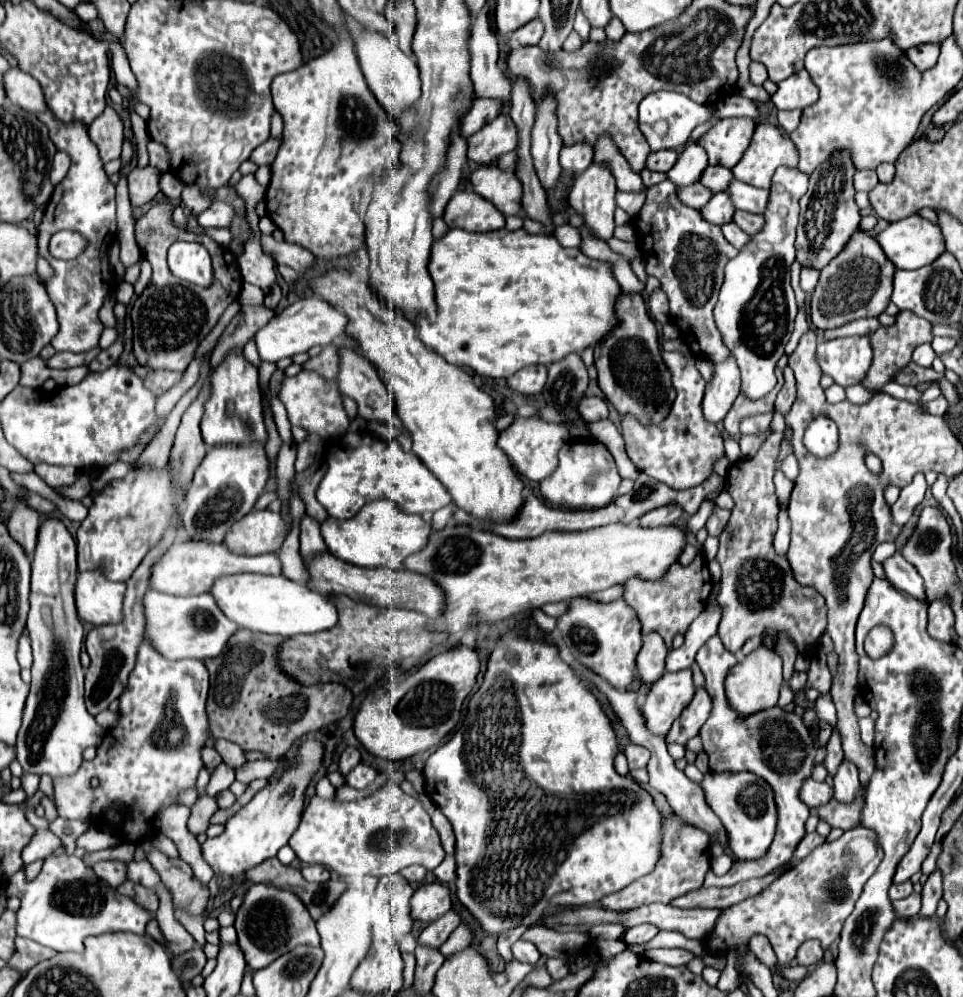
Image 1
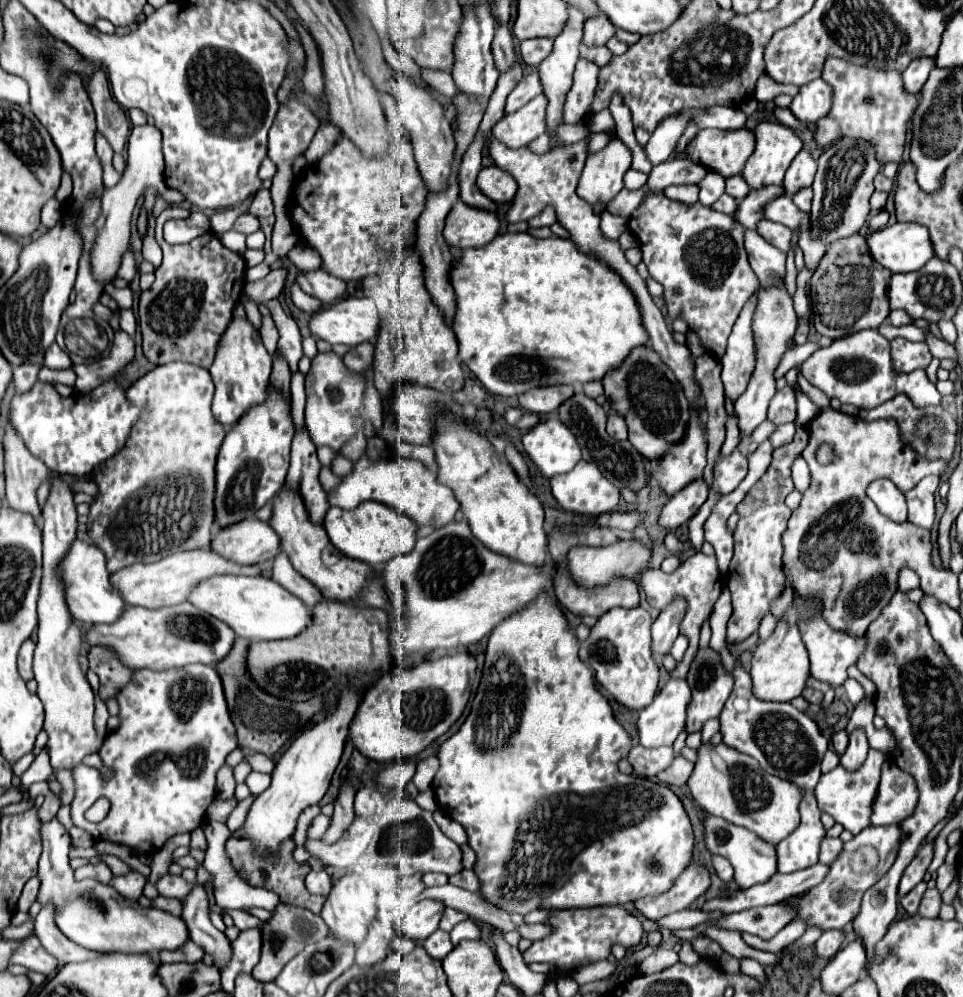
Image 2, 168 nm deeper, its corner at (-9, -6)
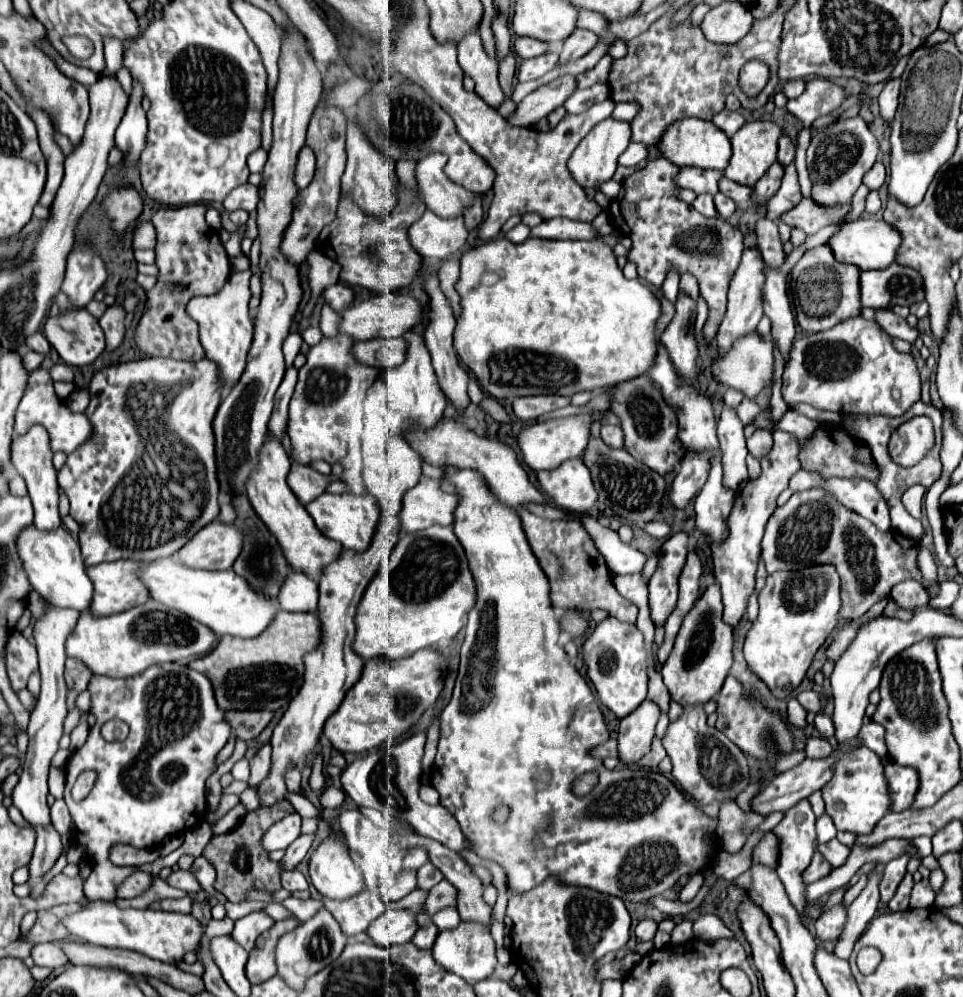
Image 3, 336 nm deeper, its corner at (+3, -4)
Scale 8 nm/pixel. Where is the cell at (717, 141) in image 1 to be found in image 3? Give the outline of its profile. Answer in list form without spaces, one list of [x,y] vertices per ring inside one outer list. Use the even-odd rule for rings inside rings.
[[[684,119],[680,123],[672,123],[672,127],[668,127],[668,131],[664,131],[662,141],[660,141],[660,151],[664,153],[664,157],[668,161],[676,163],[678,167],[692,165],[692,167],[700,167],[700,169],[724,171],[730,163],[730,157],[732,157],[732,143],[730,143],[728,135],[724,135],[710,121]]]

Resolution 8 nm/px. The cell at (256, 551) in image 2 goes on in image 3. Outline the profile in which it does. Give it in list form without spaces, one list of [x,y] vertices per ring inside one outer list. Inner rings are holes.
[[[214,519],[200,529],[176,555],[176,559],[192,569],[230,569],[244,545],[244,533],[236,525]]]

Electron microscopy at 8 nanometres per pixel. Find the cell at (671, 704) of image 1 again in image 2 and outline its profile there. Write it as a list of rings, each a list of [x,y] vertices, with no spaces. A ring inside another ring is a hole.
[[[670,679],[656,695],[652,705],[640,711],[638,735],[640,745],[656,749],[672,745],[686,725],[686,707],[690,701],[690,687],[684,679]]]

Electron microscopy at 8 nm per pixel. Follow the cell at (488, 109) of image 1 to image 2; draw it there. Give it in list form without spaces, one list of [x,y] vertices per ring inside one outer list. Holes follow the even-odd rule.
[[[536,71],[526,75],[516,87],[514,91],[508,95],[508,103],[506,103],[506,113],[514,113],[516,109],[520,109],[522,105],[526,105],[530,99],[534,99],[536,95],[540,95],[540,77],[536,77]]]

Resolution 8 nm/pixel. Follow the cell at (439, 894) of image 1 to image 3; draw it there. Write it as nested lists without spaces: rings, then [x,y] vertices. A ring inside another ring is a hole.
[[[388,909],[386,913],[382,913],[372,927],[368,927],[368,935],[376,945],[382,947],[392,947],[392,945],[402,945],[408,943],[414,937],[414,931],[418,931],[416,927],[416,913],[410,909],[402,909],[402,911],[394,911]]]

